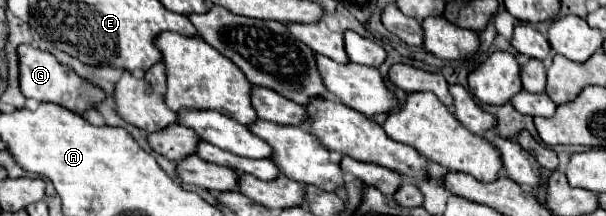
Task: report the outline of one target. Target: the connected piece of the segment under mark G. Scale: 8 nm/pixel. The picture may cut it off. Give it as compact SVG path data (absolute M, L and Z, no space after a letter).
M19 45L17 49L19 57L19 87L25 97L33 97L37 101L51 101L57 105L63 105L75 113L83 113L89 107L95 107L103 101L103 91L91 85L89 81L75 75L71 69L63 67L51 53L35 49L31 45Z

